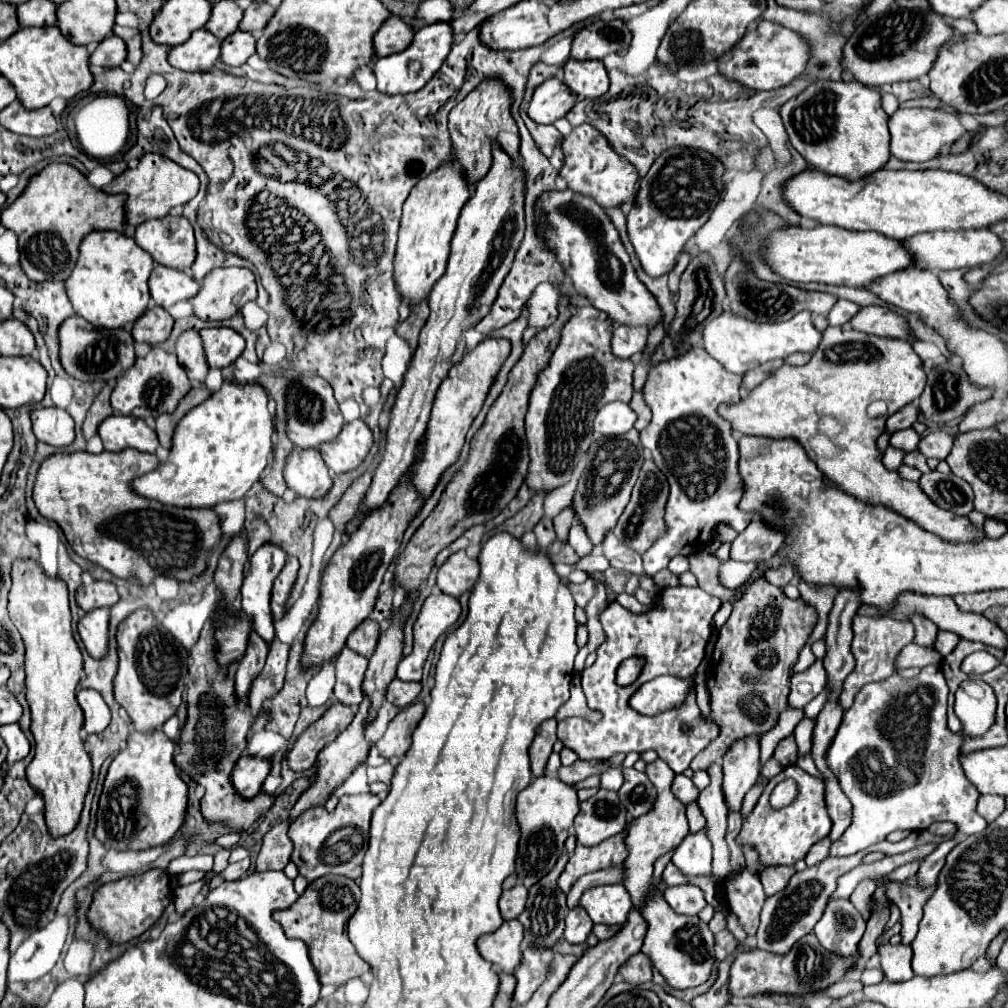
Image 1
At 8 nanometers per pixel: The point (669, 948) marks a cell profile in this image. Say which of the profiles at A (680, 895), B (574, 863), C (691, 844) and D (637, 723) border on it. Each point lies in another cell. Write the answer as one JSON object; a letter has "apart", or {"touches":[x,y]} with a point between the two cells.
{"A":{"touches":[673,909]},"B":{"touches":[626,847]},"C":{"touches":[682,840]},"D":{"touches":[666,763]}}

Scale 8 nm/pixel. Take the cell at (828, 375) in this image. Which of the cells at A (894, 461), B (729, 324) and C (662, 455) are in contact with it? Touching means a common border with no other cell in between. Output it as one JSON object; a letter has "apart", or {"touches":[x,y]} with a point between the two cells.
{"A":{"touches":[886,466]},"B":{"touches":[818,344]},"C":{"touches":[724,418]}}

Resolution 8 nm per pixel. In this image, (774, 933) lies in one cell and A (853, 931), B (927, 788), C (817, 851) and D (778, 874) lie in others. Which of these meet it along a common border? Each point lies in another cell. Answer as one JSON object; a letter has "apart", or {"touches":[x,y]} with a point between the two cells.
{"A":{"touches":[821,915]},"B":{"touches":[857,851]},"C":{"touches":[818,863]},"D":{"touches":[782,889]}}

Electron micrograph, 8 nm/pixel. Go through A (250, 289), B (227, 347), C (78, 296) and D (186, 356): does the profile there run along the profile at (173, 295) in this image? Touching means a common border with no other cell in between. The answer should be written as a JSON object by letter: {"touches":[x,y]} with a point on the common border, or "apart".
{"A":{"touches":[195,293]},"B":"apart","C":{"touches":[151,271]},"D":"apart"}

